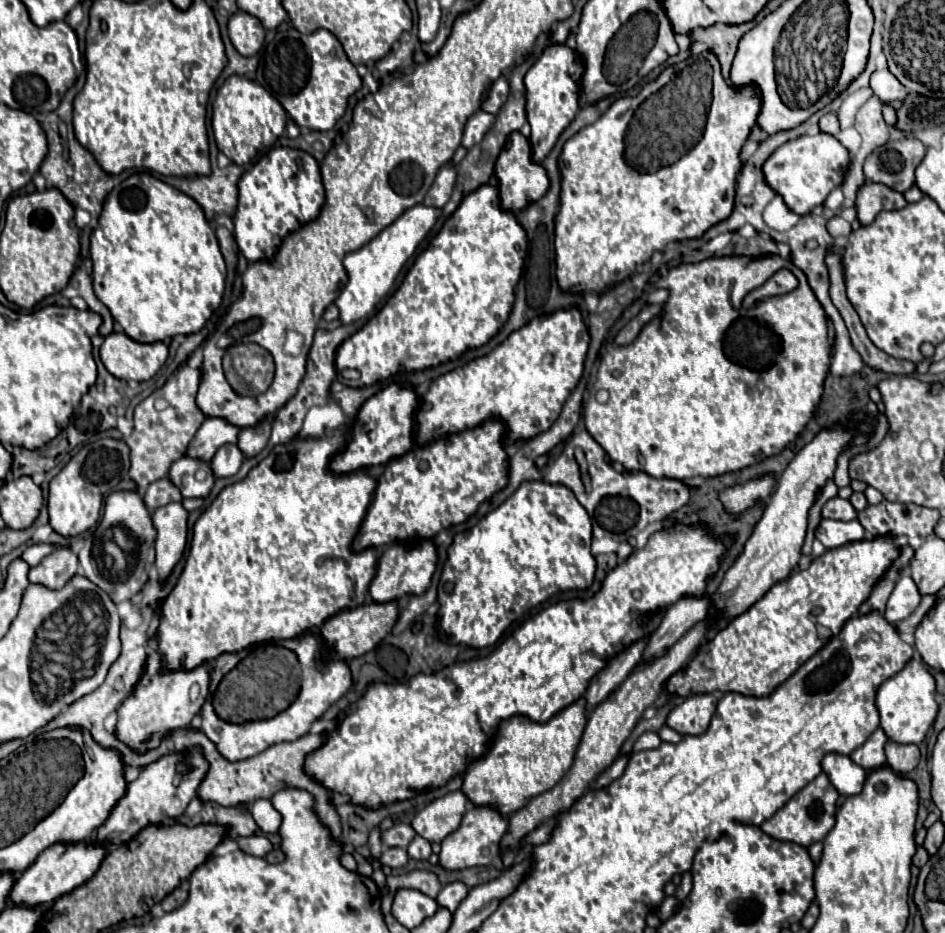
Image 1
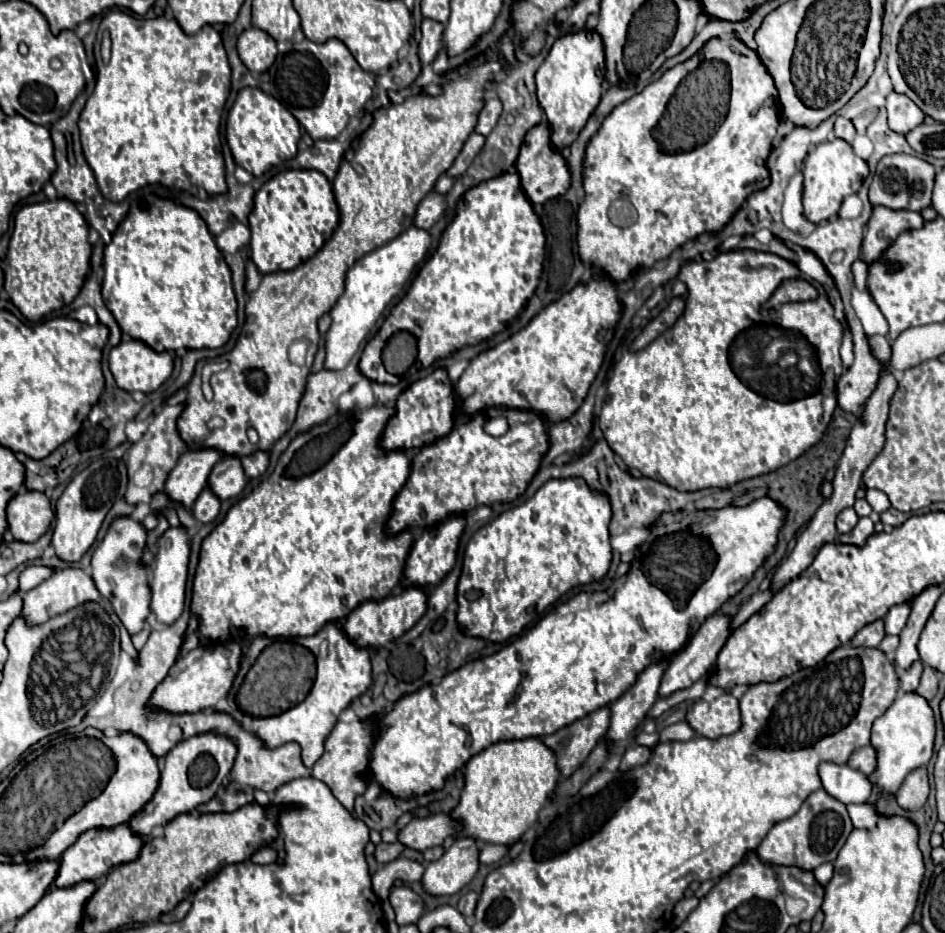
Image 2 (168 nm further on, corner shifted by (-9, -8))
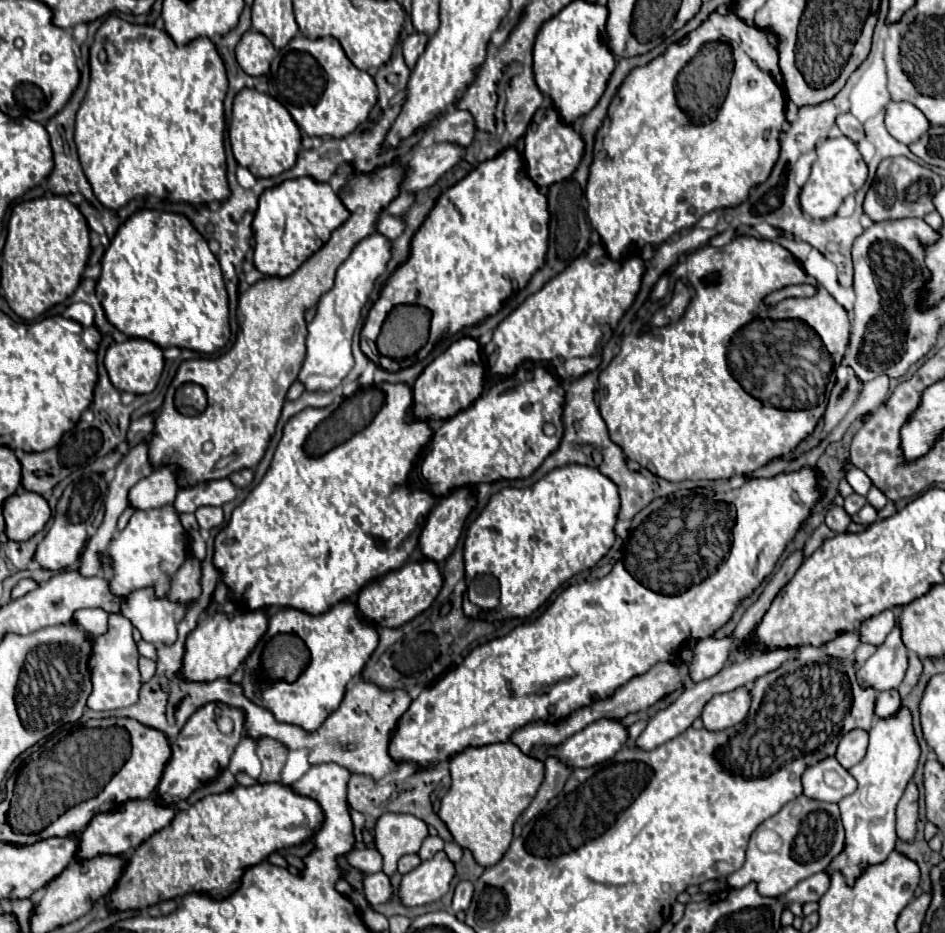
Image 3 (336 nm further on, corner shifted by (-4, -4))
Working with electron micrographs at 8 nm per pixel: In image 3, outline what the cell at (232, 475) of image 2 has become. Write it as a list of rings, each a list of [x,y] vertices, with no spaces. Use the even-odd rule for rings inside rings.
[[[230,479],[222,481],[210,481],[210,483],[200,483],[188,489],[180,489],[174,501],[174,507],[180,513],[196,513],[196,509],[204,505],[214,505],[220,507],[236,497],[236,489],[230,483]]]

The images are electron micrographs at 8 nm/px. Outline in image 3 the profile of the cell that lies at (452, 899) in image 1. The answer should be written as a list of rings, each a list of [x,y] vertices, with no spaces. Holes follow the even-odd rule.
[[[460,881],[454,889],[454,897],[452,897],[452,911],[458,913],[458,911],[466,911],[470,907],[470,901],[472,901],[472,883],[470,881]]]

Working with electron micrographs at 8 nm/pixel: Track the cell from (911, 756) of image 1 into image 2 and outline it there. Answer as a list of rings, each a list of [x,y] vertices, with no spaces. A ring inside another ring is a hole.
[[[913,769],[903,785],[899,787],[899,793],[897,793],[897,801],[903,809],[921,809],[923,803],[927,801],[927,795],[929,795],[929,783],[927,783],[927,769]]]

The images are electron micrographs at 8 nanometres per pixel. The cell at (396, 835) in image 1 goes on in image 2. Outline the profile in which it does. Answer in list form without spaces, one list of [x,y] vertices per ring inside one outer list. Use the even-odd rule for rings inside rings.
[[[395,841],[395,843],[379,843],[377,849],[375,849],[375,859],[377,863],[391,863],[395,861],[397,857],[401,857],[401,853],[405,851],[407,847],[401,843],[401,841]]]

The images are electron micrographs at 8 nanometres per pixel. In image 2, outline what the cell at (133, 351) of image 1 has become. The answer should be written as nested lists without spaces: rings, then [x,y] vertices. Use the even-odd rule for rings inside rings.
[[[127,341],[111,349],[109,369],[121,389],[151,393],[171,375],[173,357],[167,351],[157,353],[141,341]]]

